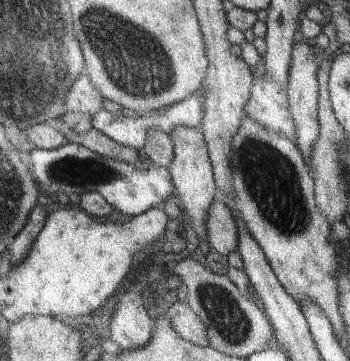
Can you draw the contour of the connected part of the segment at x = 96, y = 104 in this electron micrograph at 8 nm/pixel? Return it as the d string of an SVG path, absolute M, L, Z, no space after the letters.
M87 75L77 77L77 81L69 87L65 99L65 110L79 114L97 114L101 109L101 93L91 85Z

